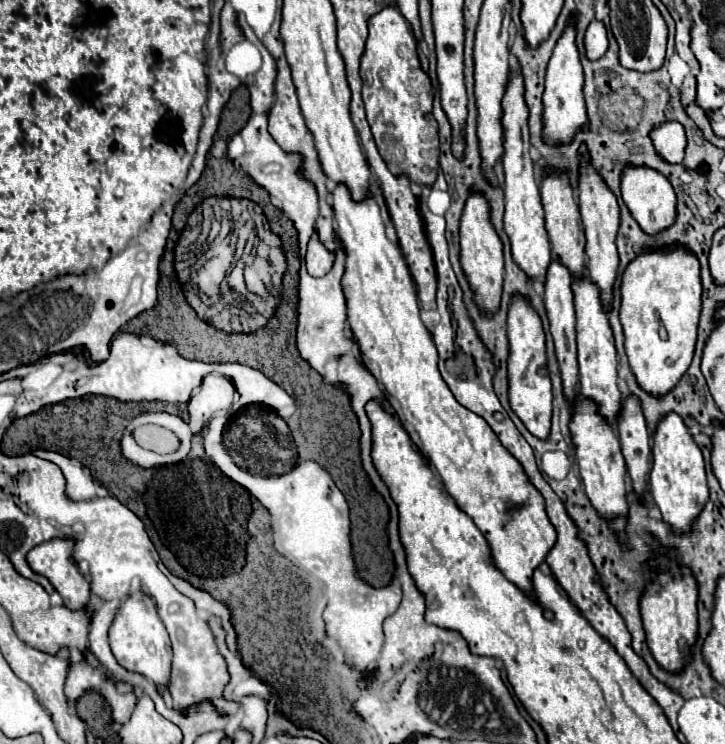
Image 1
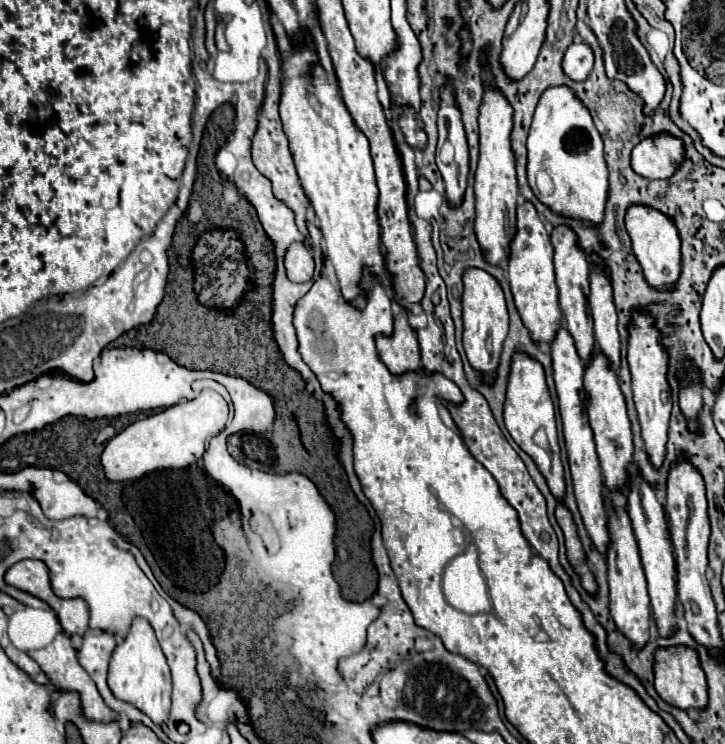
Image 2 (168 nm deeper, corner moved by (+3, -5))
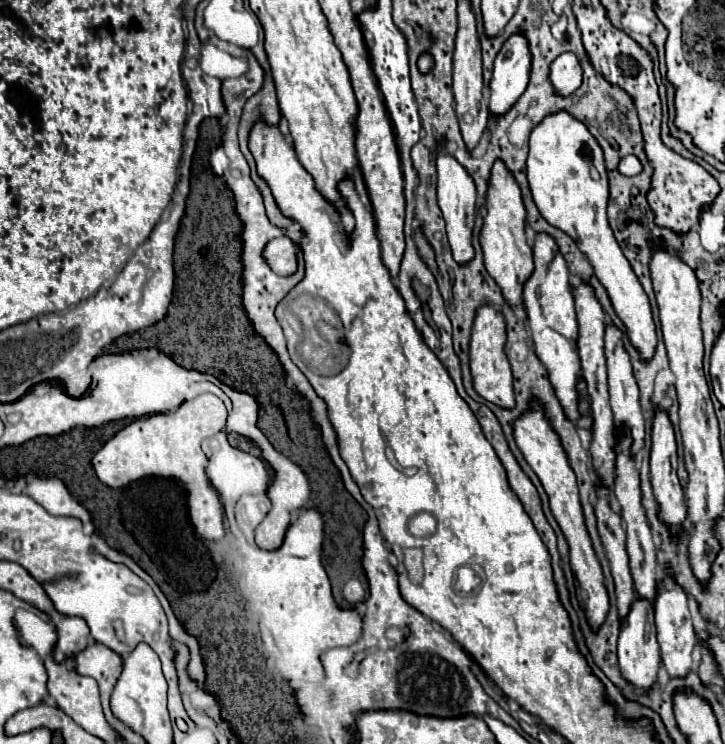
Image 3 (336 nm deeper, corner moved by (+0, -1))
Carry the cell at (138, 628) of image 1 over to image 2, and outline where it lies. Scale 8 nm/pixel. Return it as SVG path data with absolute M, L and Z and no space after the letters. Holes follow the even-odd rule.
M133 620L125 640L115 646L109 662L109 688L117 698L143 710L155 724L165 724L171 708L171 672L149 620Z

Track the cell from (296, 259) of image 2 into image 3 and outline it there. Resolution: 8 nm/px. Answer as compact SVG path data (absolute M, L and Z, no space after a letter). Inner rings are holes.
M288 236L274 238L264 246L264 262L278 276L290 276L296 272L296 250L298 246Z

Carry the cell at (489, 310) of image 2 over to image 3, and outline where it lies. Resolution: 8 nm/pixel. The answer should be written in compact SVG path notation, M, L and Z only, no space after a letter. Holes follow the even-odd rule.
M482 306L476 314L472 340L470 340L470 368L474 378L474 390L484 400L510 410L516 406L516 402L514 402L514 390L512 390L512 370L504 354L504 340L506 340L504 318L494 306Z

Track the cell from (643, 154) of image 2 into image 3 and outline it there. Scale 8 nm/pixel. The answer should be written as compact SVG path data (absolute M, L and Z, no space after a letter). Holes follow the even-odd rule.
M626 156L618 164L618 172L624 174L624 176L634 176L634 174L642 172L642 164L640 164L640 160L636 156Z

